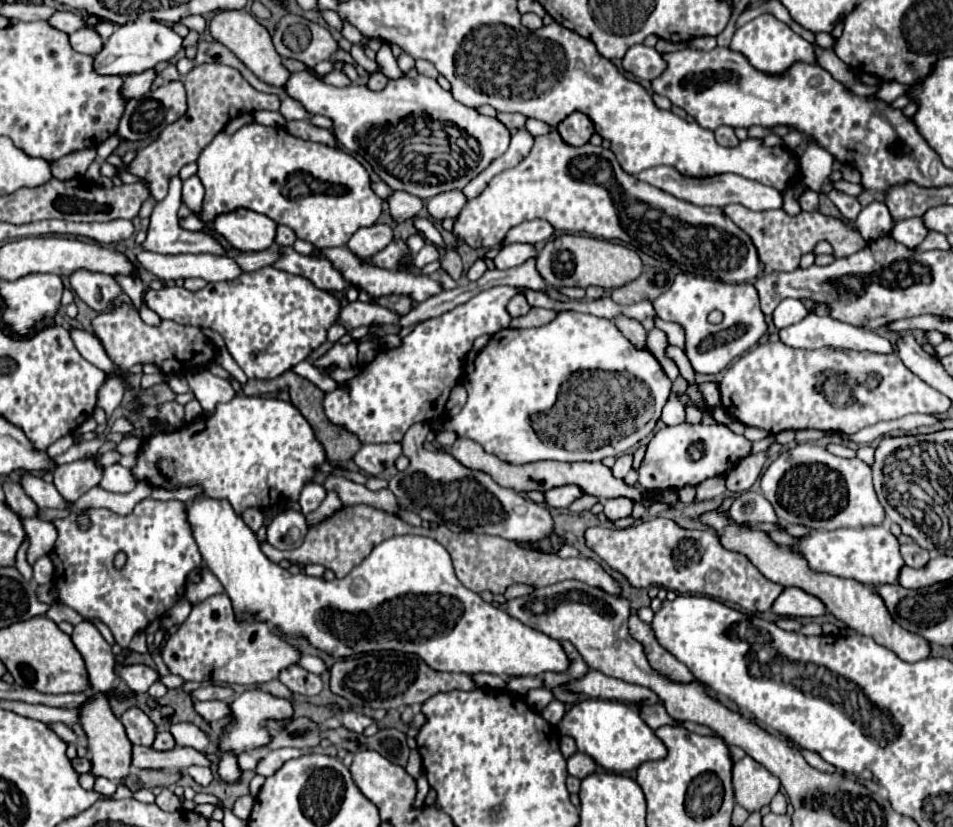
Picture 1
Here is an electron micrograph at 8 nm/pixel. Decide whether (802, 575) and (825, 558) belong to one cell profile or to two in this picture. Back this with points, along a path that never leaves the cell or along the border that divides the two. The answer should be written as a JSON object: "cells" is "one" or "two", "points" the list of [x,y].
{"cells":"two","points":[[792,546],[795,551],[802,553],[802,556],[806,557],[809,567],[814,572],[830,573],[837,577],[860,581],[875,588]]}

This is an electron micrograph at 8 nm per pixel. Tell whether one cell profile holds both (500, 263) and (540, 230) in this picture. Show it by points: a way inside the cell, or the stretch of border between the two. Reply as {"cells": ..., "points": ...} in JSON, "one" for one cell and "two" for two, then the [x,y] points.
{"cells":"two","points":[[504,245],[513,244],[517,242],[526,244],[536,244],[538,246]]}

